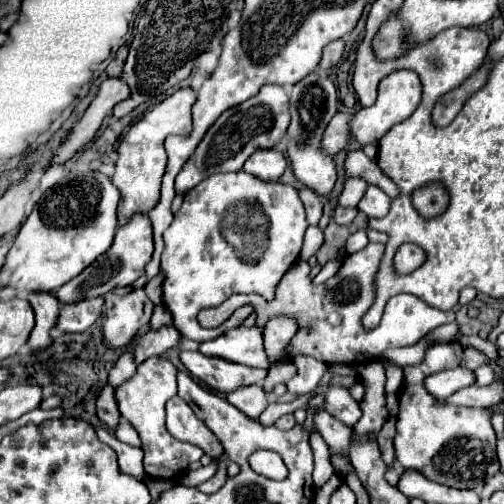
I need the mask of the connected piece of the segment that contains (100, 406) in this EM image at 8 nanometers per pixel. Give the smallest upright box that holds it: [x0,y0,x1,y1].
[95,386,119,428]

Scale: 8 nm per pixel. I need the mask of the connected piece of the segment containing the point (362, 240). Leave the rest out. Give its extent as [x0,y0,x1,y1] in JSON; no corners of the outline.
[347,230,369,254]

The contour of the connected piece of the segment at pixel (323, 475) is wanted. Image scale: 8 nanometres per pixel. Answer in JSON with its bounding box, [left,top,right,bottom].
[310,431,334,488]

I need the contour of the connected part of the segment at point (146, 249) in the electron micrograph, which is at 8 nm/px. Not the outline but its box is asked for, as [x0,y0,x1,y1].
[55,216,153,304]

